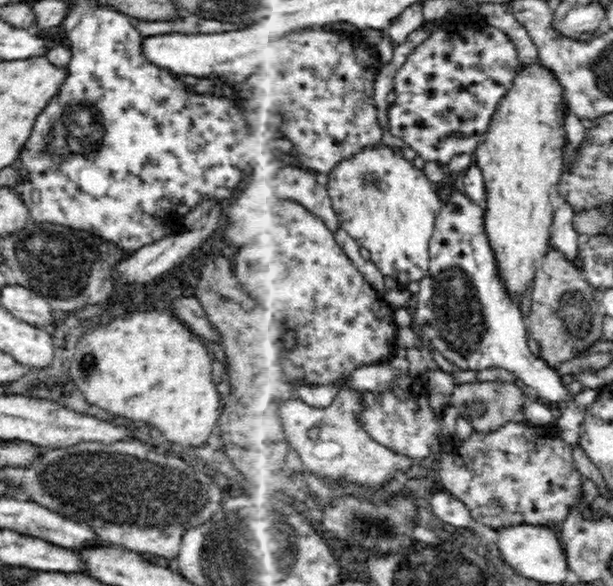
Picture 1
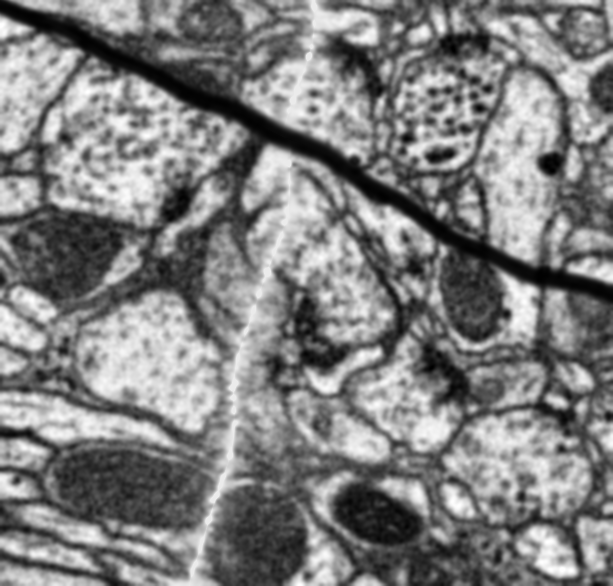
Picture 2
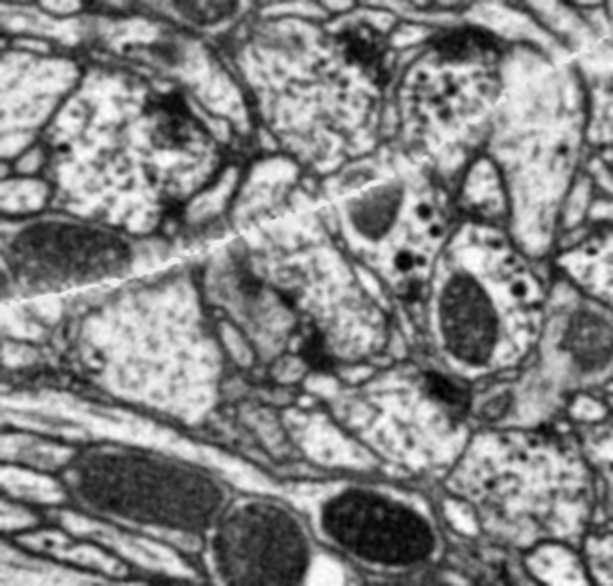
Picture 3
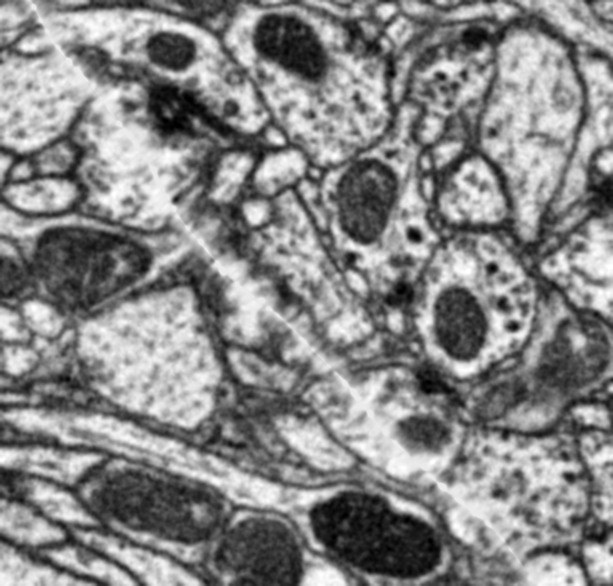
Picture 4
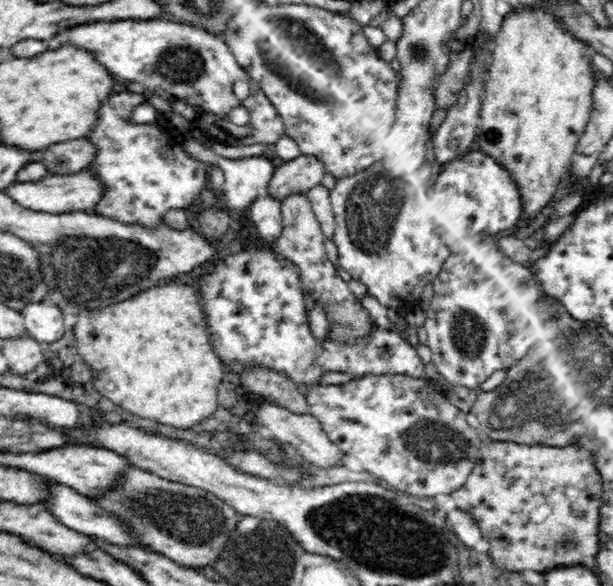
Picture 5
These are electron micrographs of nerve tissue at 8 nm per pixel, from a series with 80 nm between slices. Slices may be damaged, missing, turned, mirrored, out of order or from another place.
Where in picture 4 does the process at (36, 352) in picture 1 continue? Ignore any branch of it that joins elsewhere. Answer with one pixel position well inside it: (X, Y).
(6, 322)

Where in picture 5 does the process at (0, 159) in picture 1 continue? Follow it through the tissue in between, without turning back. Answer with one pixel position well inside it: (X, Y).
(38, 101)

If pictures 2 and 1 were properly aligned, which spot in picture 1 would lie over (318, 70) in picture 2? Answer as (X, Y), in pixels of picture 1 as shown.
(329, 50)

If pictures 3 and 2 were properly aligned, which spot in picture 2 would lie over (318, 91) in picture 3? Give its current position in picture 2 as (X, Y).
(314, 105)

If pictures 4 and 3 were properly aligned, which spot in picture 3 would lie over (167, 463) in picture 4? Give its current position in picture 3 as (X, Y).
(169, 455)

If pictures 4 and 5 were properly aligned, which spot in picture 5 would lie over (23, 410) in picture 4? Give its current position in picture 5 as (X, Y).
(23, 409)

